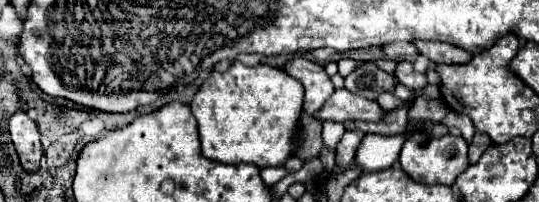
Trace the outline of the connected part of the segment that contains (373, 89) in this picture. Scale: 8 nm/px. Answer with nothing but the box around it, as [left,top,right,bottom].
[345,62,397,100]

